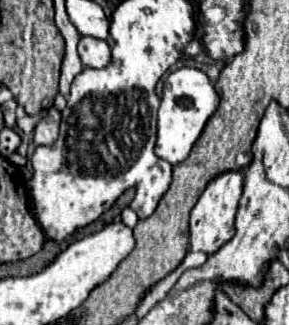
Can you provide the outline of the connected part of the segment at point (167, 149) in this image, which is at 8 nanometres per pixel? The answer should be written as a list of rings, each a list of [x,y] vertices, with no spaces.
[[[180,68],[172,72],[162,90],[160,108],[158,108],[158,140],[156,140],[156,156],[170,164],[180,164],[192,150],[194,142],[202,134],[208,118],[214,114],[218,106],[218,94],[202,70],[196,68]]]

